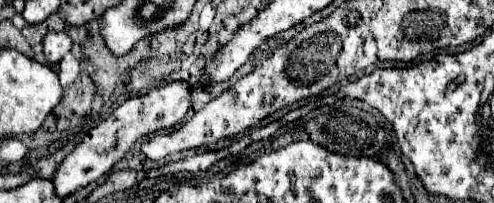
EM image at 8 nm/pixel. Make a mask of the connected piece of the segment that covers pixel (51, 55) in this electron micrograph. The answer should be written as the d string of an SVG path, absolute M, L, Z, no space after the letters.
M63 31L47 33L43 39L43 53L49 63L59 63L65 53L71 51L71 37Z

